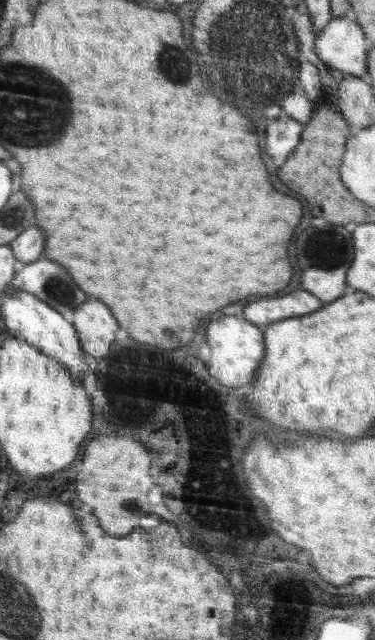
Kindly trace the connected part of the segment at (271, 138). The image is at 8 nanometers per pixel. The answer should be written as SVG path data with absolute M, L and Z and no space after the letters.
M287 115L271 121L265 135L267 153L271 157L287 157L299 145L304 129L305 125Z

